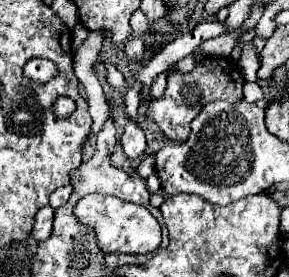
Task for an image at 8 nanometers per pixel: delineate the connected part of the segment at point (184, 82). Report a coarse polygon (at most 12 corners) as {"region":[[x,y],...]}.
{"region":[[230,58],[170,72],[148,106],[162,134],[184,142],[212,100],[240,102],[244,78]]}

